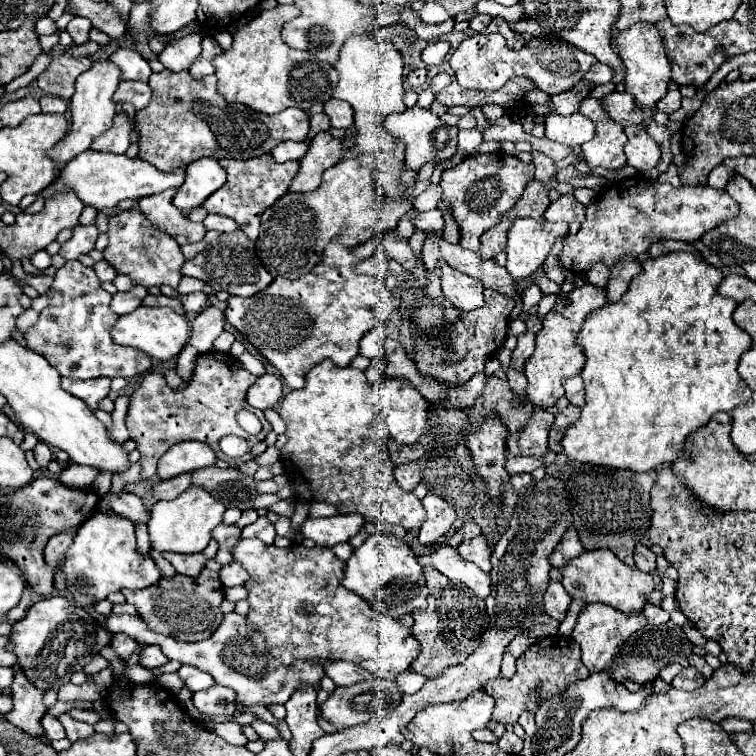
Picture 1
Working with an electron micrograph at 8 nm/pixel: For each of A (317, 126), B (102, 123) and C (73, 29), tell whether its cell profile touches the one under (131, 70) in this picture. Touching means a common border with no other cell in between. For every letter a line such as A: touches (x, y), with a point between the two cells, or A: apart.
A: apart
B: touches (116, 66)
C: apart

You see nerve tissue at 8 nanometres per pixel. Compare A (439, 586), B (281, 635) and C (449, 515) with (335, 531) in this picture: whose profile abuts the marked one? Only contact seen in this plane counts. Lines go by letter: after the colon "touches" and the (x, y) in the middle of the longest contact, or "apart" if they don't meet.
A: apart
B: touches (323, 546)
C: apart

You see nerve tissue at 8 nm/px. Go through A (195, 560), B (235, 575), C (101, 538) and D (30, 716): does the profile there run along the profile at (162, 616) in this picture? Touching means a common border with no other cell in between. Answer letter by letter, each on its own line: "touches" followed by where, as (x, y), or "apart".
A: touches (190, 575)
B: touches (220, 581)
C: touches (142, 587)
D: apart

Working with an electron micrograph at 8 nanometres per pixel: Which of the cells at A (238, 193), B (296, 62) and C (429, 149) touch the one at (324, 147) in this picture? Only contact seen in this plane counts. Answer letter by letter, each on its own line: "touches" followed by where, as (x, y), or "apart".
A: touches (294, 177)
B: apart
C: apart

